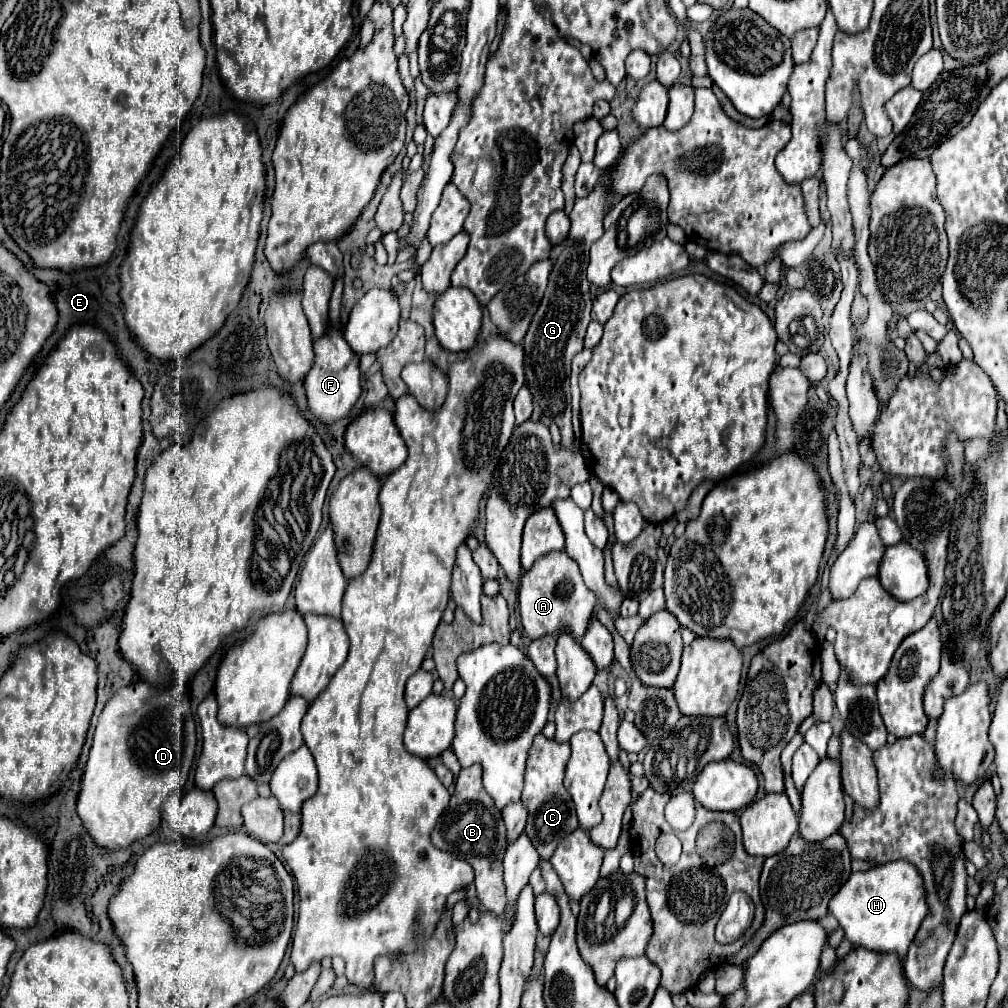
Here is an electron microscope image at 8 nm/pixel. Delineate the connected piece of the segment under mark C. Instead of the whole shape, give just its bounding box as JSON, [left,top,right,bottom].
[522,733,578,859]

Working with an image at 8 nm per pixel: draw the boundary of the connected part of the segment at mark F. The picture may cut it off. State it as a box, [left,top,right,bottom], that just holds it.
[304,329,362,423]

